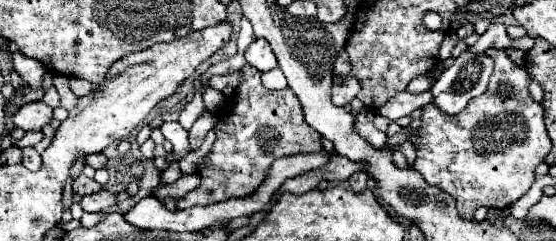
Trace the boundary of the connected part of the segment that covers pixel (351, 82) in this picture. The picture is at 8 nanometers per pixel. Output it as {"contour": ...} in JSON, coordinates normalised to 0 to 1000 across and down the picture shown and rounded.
{"contour":[[[635,315],[606,324],[606,332],[599,340],[599,432],[603,432],[603,440],[621,440],[621,432],[628,432],[628,423],[642,398],[646,373],[649,373],[649,357],[646,357],[642,324],[635,324]]]}

